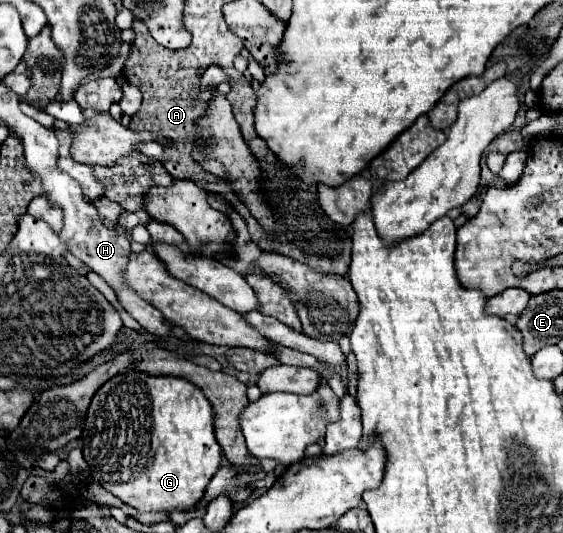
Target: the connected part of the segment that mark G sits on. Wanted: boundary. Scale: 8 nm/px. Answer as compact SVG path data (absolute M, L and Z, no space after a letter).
M138 369L114 375L96 391L80 439L92 479L136 511L192 511L222 459L214 437L214 411L202 389L182 377L150 375Z

